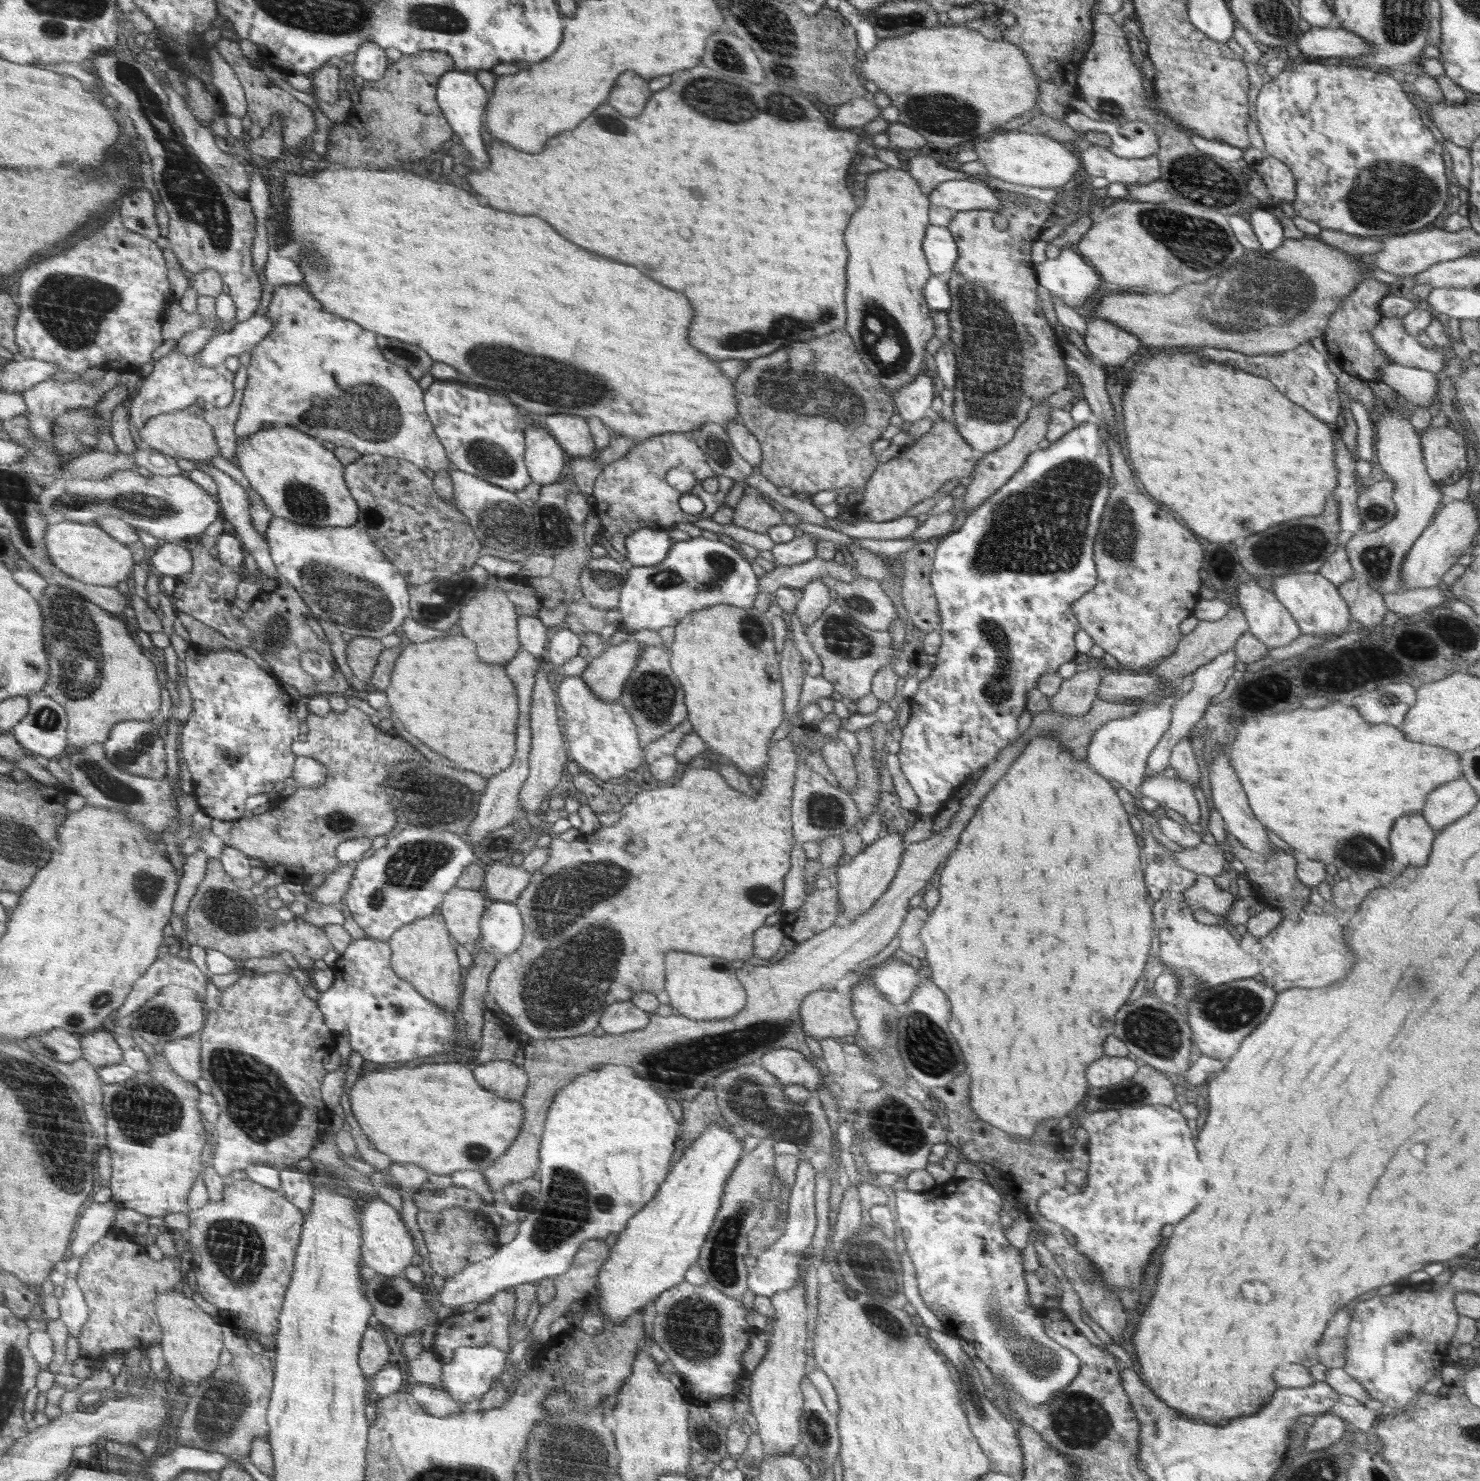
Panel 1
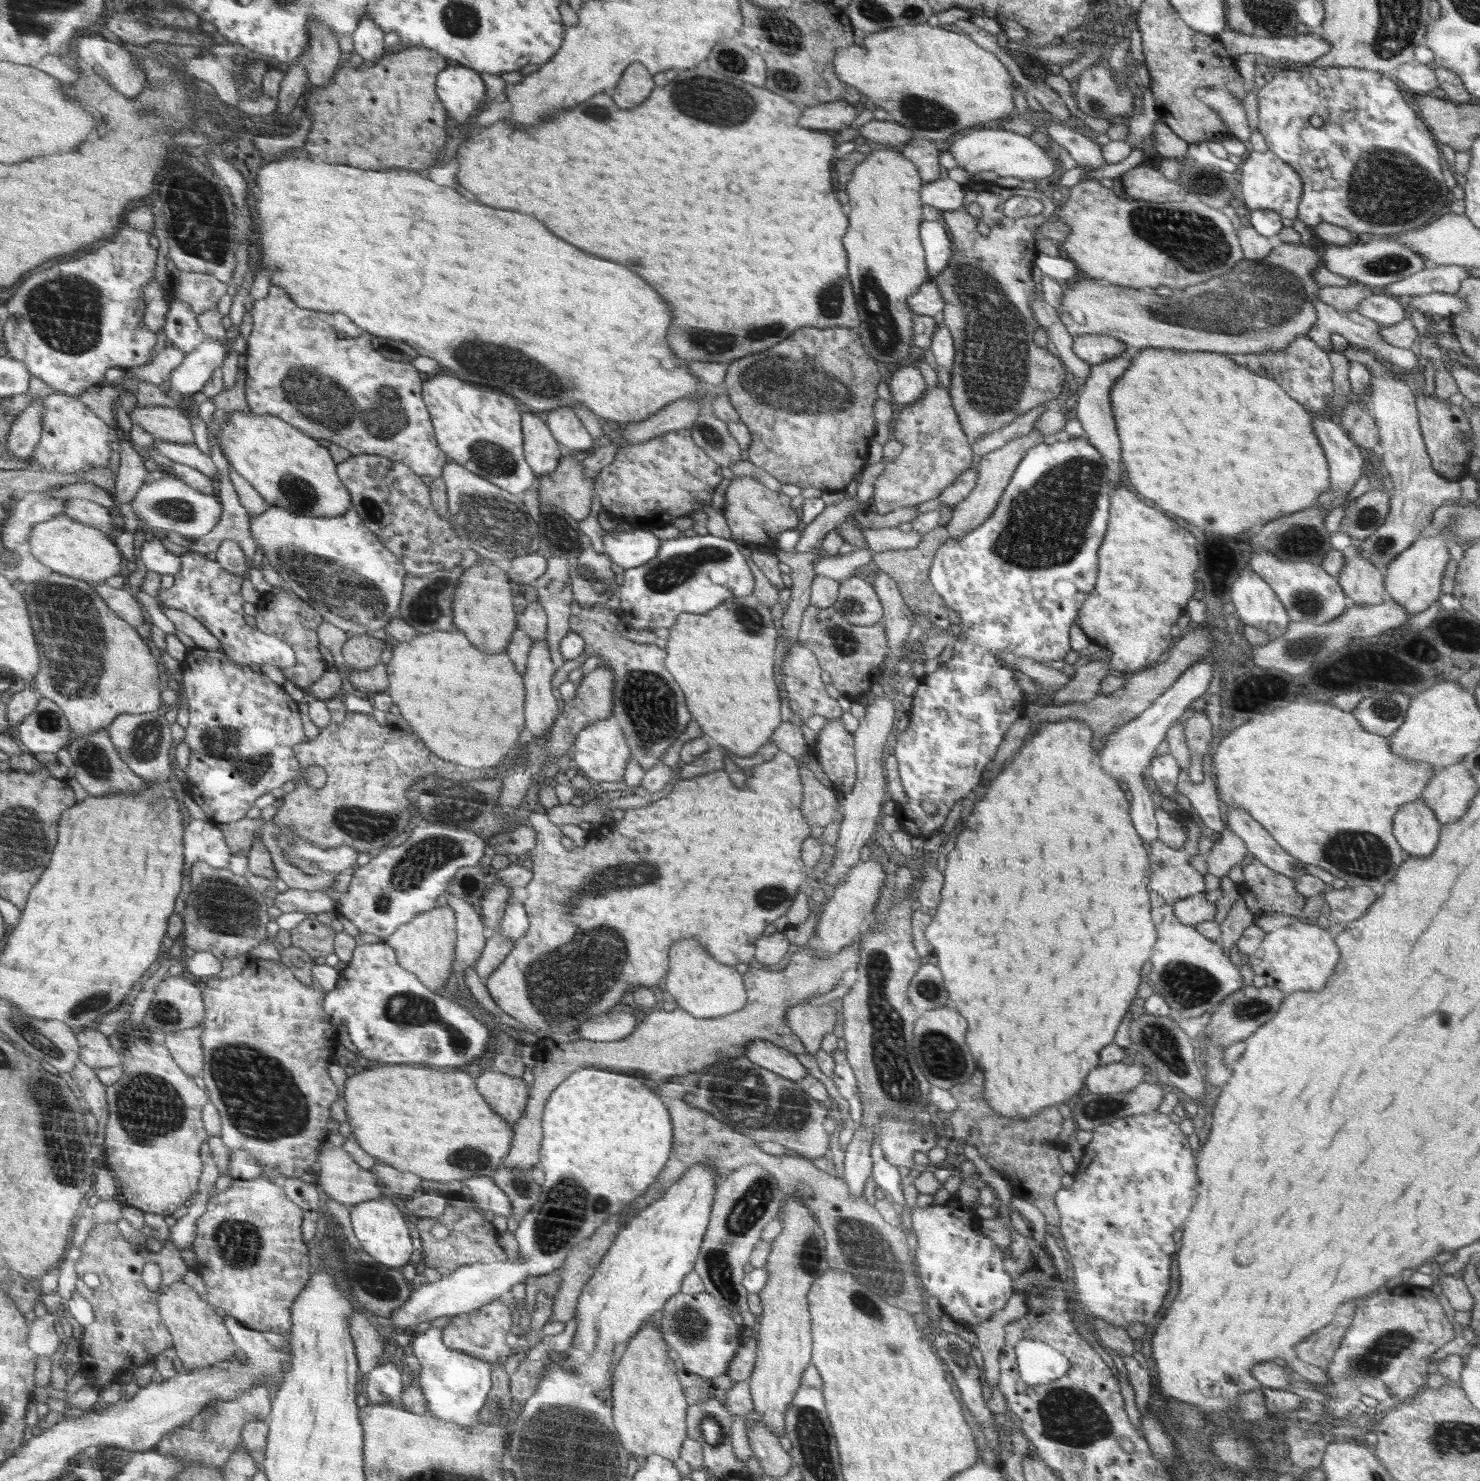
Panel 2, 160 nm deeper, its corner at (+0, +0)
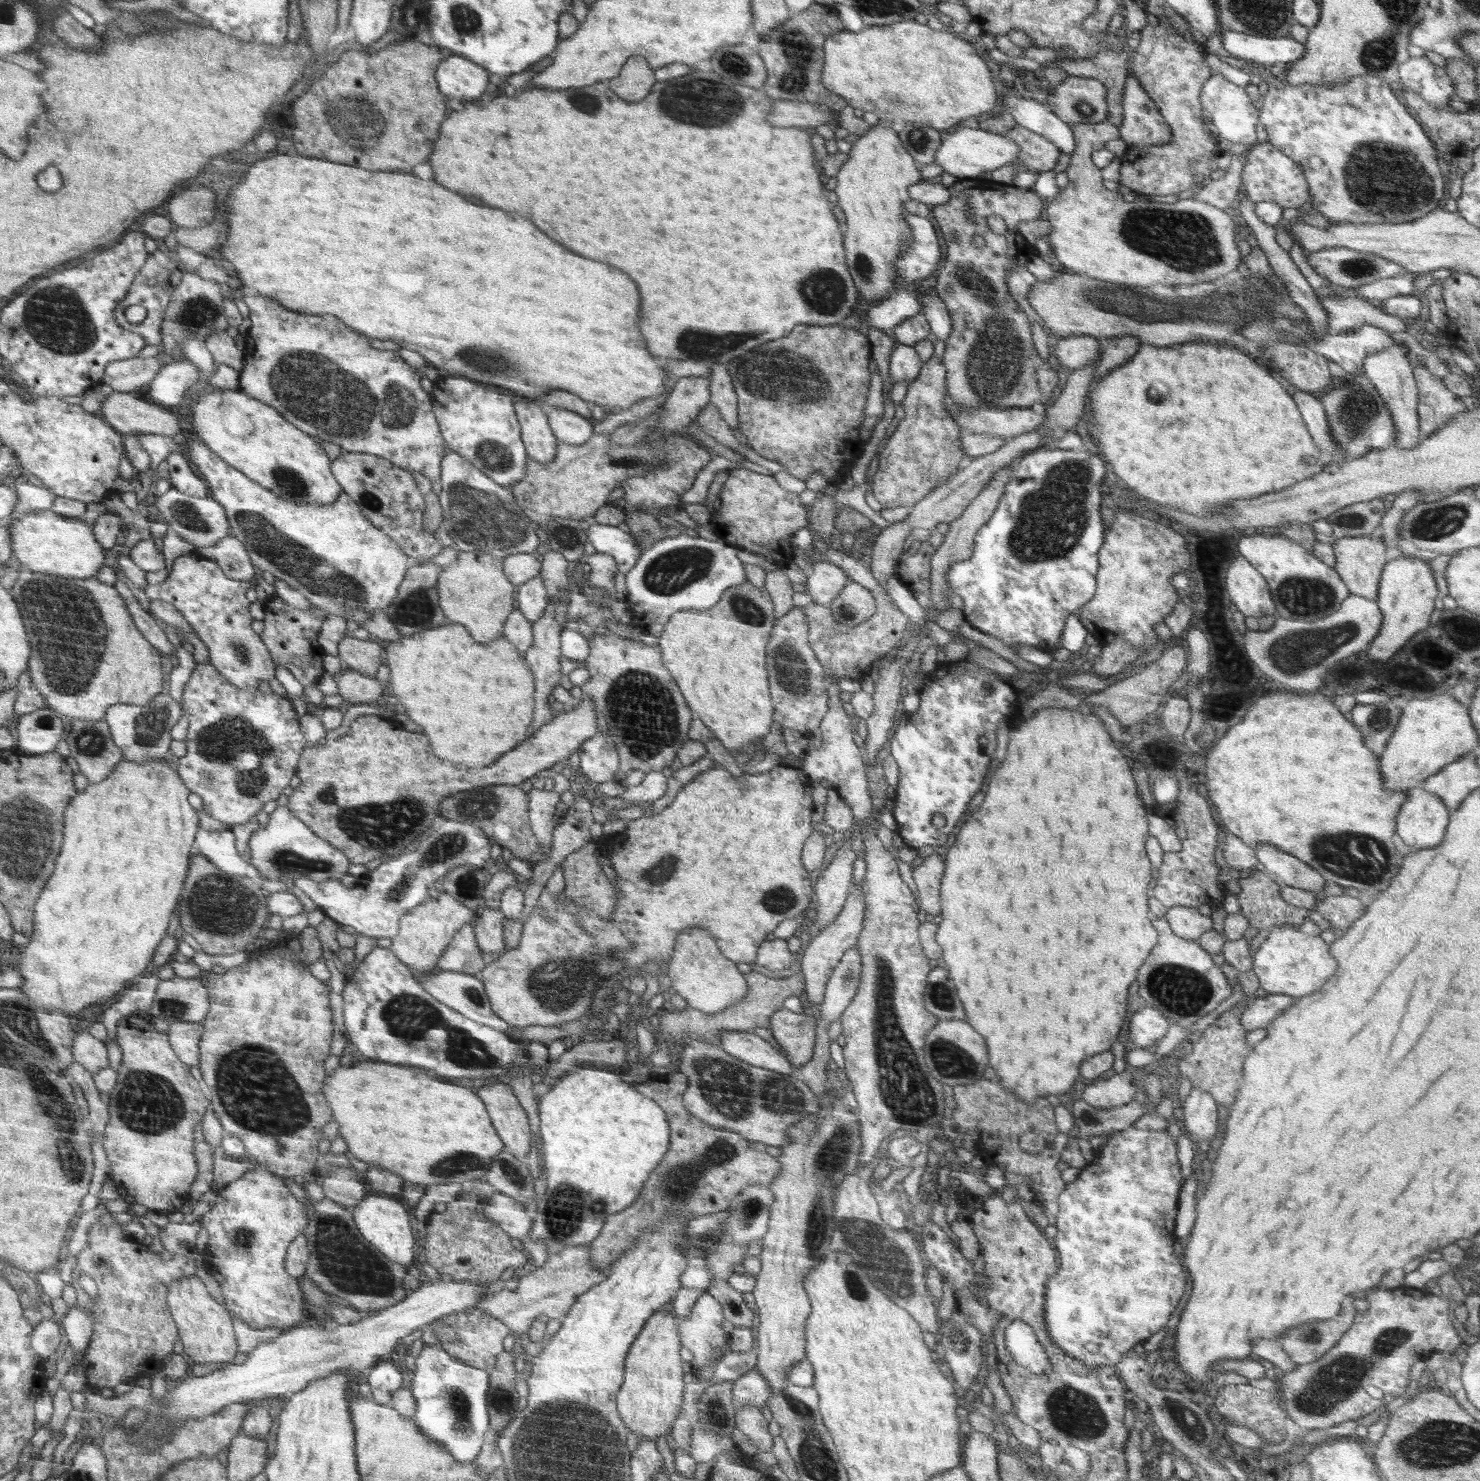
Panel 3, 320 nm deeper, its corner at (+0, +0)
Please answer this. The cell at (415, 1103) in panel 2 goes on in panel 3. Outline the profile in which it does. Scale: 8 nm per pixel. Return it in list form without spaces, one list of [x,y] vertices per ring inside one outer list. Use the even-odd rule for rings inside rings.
[[[380,1061],[338,1068],[330,1074],[326,1094],[330,1094],[334,1120],[340,1126],[338,1134],[346,1140],[347,1150],[362,1162],[378,1164],[390,1172],[396,1168],[396,1174],[404,1181],[427,1187],[482,1179],[492,1164],[492,1157],[504,1148],[503,1139],[486,1114],[487,1107],[470,1088],[430,1078],[408,1066],[394,1066],[388,1061]],[[448,1144],[466,1144],[468,1148],[448,1150]]]

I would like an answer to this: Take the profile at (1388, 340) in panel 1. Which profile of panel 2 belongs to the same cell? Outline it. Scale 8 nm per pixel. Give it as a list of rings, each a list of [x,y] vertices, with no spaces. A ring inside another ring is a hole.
[[[1319,299],[1316,300],[1316,312],[1318,314],[1318,322],[1313,325],[1305,335],[1314,340],[1322,350],[1327,353],[1332,350],[1331,338],[1332,334],[1340,334],[1344,336],[1348,341],[1349,345],[1356,345],[1361,349],[1367,350],[1370,354],[1379,360],[1388,361],[1391,364],[1398,364],[1402,368],[1414,371],[1418,366],[1418,359],[1421,359],[1421,356],[1418,356],[1418,351],[1415,348],[1410,349],[1400,349],[1394,345],[1390,345],[1381,338],[1379,330],[1384,327],[1366,316],[1358,314],[1358,312],[1344,312],[1342,310],[1336,310],[1332,306],[1324,304],[1324,302]]]

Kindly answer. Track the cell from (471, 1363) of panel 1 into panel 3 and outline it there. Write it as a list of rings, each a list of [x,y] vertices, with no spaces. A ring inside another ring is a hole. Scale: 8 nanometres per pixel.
[[[424,1343],[423,1347],[415,1358],[415,1369],[411,1373],[410,1391],[417,1402],[417,1410],[411,1418],[430,1438],[446,1442],[446,1446],[450,1446],[450,1454],[454,1454],[458,1462],[470,1462],[480,1454],[484,1434],[488,1430],[488,1374],[480,1367],[454,1358],[439,1344]]]

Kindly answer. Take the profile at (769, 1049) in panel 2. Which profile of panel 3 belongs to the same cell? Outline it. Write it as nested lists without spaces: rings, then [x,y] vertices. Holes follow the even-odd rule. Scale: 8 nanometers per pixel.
[[[726,1031],[721,1039],[719,1046],[730,1055],[763,1069],[791,1074],[793,1066],[788,1057],[753,1031]]]

